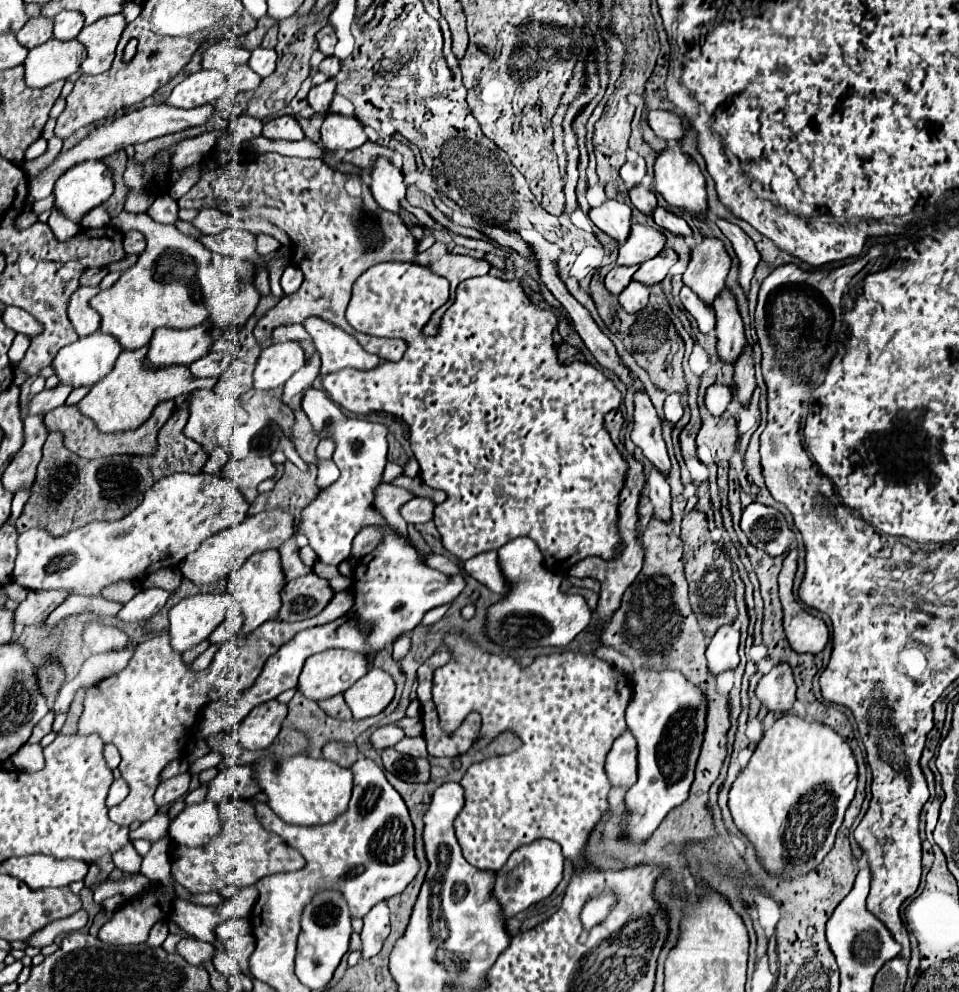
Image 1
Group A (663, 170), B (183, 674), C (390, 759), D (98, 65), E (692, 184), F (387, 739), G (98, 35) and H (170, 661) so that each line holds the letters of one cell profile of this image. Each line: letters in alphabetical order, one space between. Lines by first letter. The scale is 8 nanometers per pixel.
A E
B H
C
D G
F

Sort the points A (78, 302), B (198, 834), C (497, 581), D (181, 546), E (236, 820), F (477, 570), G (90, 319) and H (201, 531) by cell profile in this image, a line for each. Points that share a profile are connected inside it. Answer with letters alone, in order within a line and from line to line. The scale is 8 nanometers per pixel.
A G
B
C F
D H
E

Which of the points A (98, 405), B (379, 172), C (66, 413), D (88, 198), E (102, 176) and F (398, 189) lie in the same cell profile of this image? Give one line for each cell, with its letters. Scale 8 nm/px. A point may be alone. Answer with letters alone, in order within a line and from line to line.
A
B F
C
D E

